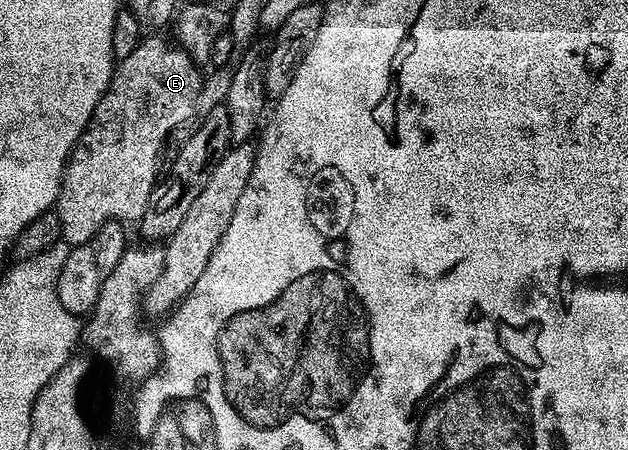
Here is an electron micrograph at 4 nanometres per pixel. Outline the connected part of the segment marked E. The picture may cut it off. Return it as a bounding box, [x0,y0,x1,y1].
[54,36,204,247]

